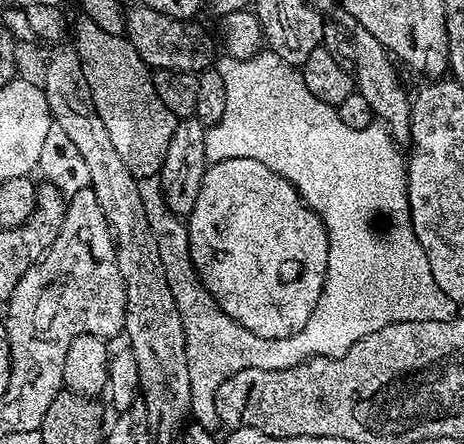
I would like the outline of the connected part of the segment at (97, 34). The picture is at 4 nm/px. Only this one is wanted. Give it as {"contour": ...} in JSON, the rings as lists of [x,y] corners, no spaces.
{"contour":[[[82,17],[80,21],[77,26],[77,38],[75,37],[77,54],[81,57],[81,67],[87,76],[95,108],[103,120],[103,128],[107,128],[107,136],[111,136],[111,144],[115,144],[115,152],[119,152],[123,164],[127,164],[134,178],[158,175],[178,118],[173,115],[171,108],[167,108],[167,104],[163,104],[163,100],[159,100],[150,67],[146,66],[139,52],[135,52],[128,38],[103,32],[103,28],[99,28],[99,24],[95,24],[89,18]]]}

